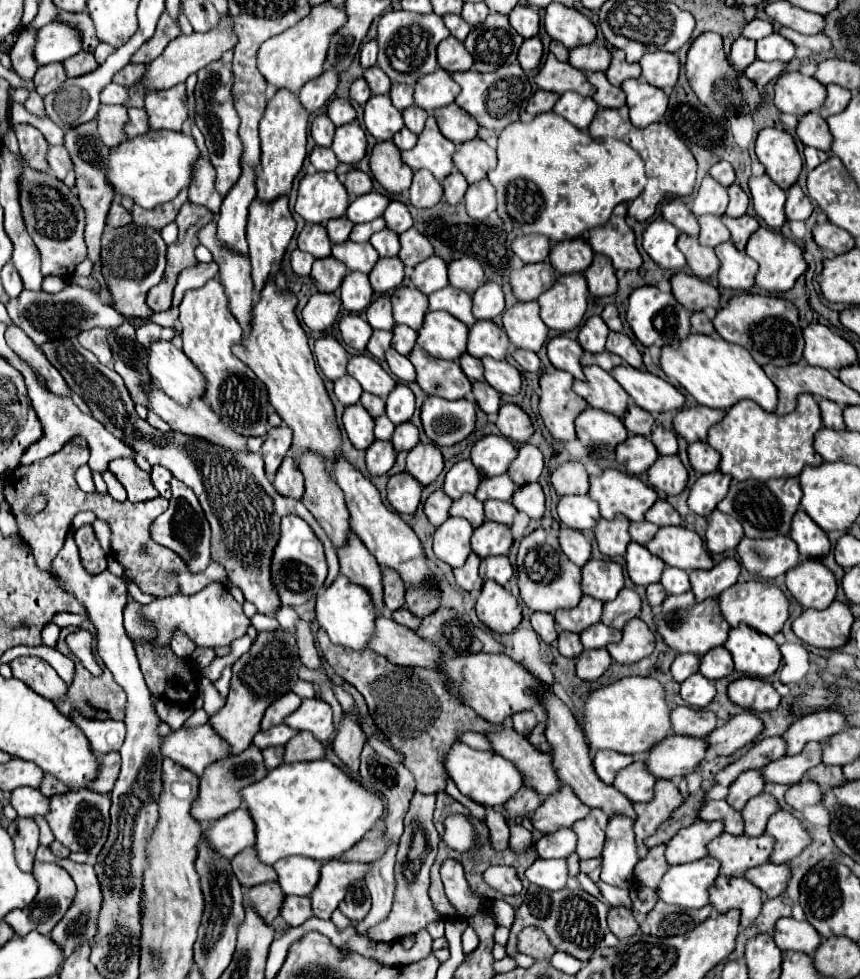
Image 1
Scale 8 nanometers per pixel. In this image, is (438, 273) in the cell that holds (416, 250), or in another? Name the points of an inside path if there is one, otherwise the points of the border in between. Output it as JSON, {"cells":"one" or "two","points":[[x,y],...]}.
{"cells":"two","points":[[409,274],[413,272],[414,267],[416,267],[416,265],[419,265],[422,261],[428,260],[435,254]]}

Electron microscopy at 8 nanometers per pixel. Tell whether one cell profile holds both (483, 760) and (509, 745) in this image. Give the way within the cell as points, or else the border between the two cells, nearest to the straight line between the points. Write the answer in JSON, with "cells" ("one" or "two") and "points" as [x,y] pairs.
{"cells":"two","points":[[494,752],[509,759],[518,766],[518,769],[522,772],[523,786]]}

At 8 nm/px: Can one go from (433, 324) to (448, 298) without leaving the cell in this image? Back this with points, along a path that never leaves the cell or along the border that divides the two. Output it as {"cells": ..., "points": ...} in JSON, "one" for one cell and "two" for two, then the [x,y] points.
{"cells":"two","points":[[429,311],[448,312],[450,313],[450,315],[456,317],[457,320],[460,320],[462,321],[462,323],[465,323],[469,328]]}

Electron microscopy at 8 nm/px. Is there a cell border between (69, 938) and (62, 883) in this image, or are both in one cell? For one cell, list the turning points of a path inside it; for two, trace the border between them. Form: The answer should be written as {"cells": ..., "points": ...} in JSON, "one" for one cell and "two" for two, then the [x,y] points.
{"cells":"two","points":[[35,861],[57,863],[70,874],[77,887],[70,908],[49,935]]}

